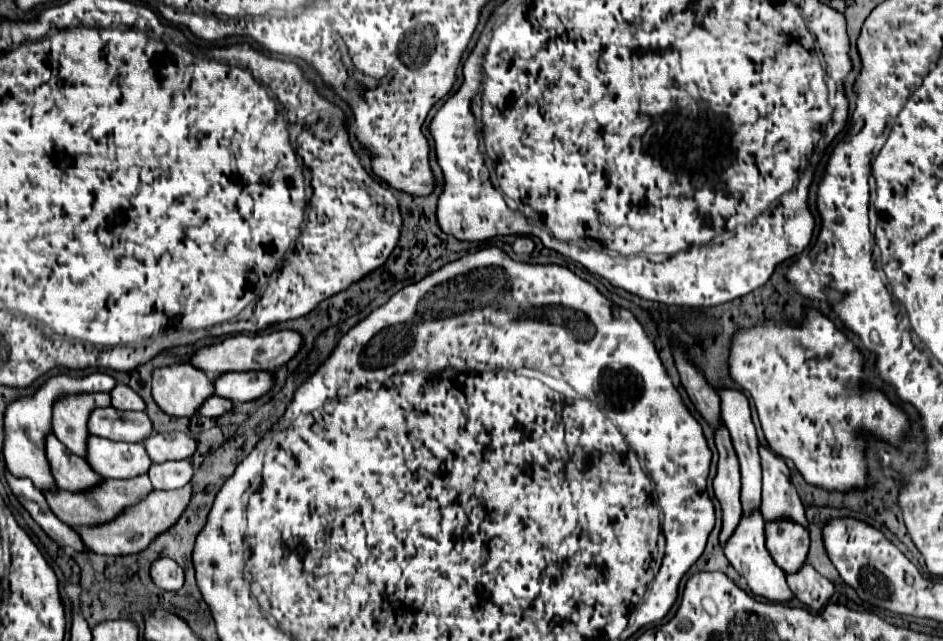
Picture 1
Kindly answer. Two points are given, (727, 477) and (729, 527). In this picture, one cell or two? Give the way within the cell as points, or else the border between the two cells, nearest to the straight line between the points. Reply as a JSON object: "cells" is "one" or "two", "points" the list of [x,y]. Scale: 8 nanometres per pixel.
{"cells":"one","points":[[729,502]]}

